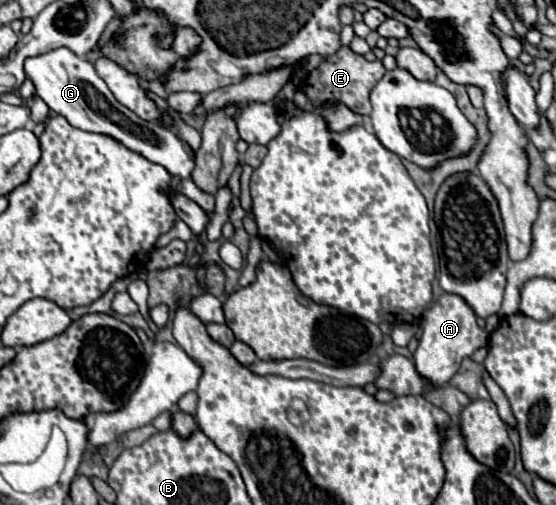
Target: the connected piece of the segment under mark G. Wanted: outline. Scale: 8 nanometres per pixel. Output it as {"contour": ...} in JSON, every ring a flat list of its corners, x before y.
{"contour":[[60,47,50,53,30,57,24,63,26,77,32,79,36,95,58,115,64,115,72,127,82,131,92,131,100,135,112,135,112,139,124,143,130,151,144,155,148,161,162,165,172,175,172,185,178,185,182,179,188,179,194,171,194,149,180,141,180,137,152,121,140,119,136,113,128,111,110,91,108,85,96,75,94,65,82,57,76,57,70,49]]}

